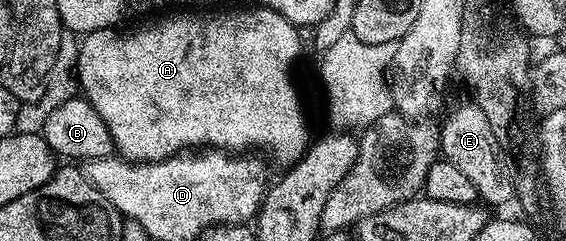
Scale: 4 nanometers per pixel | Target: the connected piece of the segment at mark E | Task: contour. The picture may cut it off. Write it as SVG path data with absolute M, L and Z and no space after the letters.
M472 100L467 102L465 106L449 112L444 128L442 126L439 133L440 149L446 161L454 164L454 168L459 168L474 183L481 203L489 207L504 206L508 201L511 203L516 196L517 175L514 173L514 166L508 163L508 158L504 155L504 146L490 128L482 108L476 106Z

